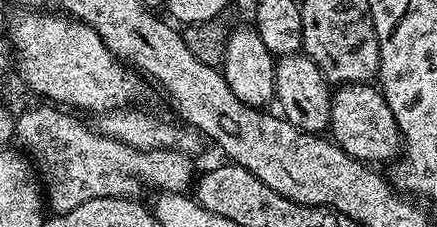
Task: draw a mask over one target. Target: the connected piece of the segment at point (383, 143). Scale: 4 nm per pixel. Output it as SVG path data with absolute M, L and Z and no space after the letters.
M371 82L340 84L332 91L329 136L345 154L372 166L379 166L382 160L394 161L401 152L401 137L393 110L389 110L382 91Z

